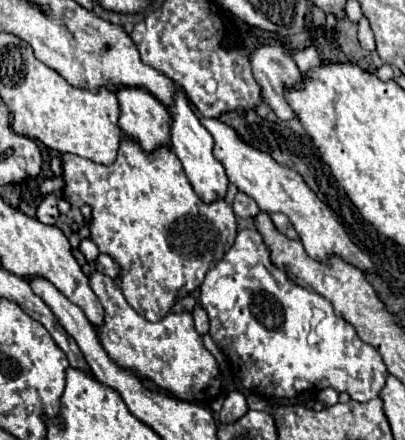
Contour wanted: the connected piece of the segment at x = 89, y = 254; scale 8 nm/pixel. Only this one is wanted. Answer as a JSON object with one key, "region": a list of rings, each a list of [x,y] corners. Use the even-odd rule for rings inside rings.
{"region":[[[84,238],[84,240],[80,242],[80,250],[82,250],[82,254],[86,256],[86,260],[88,260],[88,262],[96,260],[96,258],[98,258],[98,254],[100,254],[98,246],[96,246],[90,238]]]}

